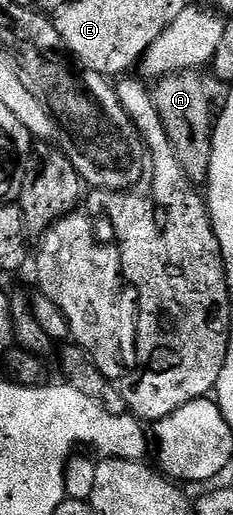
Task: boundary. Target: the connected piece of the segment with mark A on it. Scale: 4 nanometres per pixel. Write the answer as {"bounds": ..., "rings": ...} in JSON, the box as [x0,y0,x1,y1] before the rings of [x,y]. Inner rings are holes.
{"bounds":[151,70,213,184],"rings":[[[182,70],[176,74],[167,74],[158,79],[151,90],[151,98],[157,108],[157,116],[161,116],[161,124],[165,128],[165,136],[169,136],[169,144],[173,148],[173,156],[177,156],[177,164],[185,172],[188,180],[196,184],[206,183],[209,176],[209,164],[213,156],[213,110],[211,114],[211,98],[207,95],[207,86],[203,83],[202,73],[193,70]]]}

